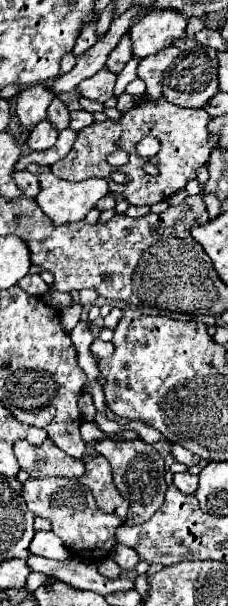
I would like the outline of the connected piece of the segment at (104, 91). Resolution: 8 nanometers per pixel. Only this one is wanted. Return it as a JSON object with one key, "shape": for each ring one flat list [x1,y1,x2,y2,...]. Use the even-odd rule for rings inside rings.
{"shape":[[103,67,99,73,95,73,95,77,89,77,85,81,81,81,81,85,77,87,79,93,83,97,89,97,89,99,95,99,99,103,105,103,111,95,113,95,113,85,115,85,115,75]]}

